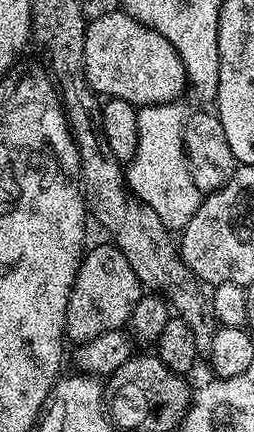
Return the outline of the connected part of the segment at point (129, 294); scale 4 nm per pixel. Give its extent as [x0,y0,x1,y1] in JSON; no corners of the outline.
[64,242,142,345]

